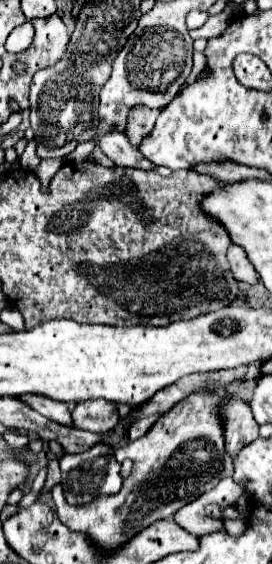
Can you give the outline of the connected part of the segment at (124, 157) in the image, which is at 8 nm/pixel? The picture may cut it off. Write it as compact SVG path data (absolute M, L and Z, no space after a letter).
M126 133L104 135L104 139L100 139L100 149L118 167L132 167L132 169L144 169L144 171L156 169L154 163L148 163L148 159L144 159L144 155L140 155L140 151L128 143Z

